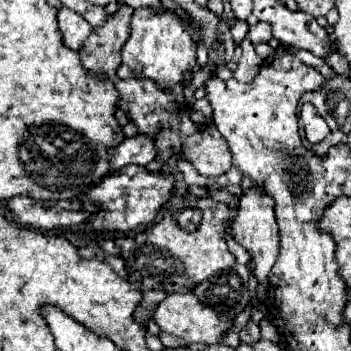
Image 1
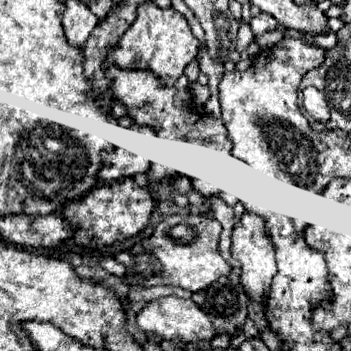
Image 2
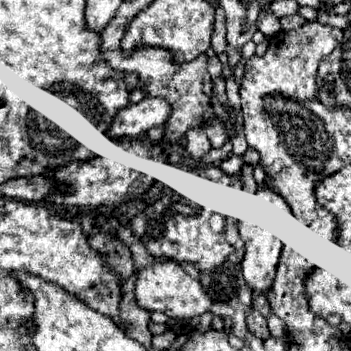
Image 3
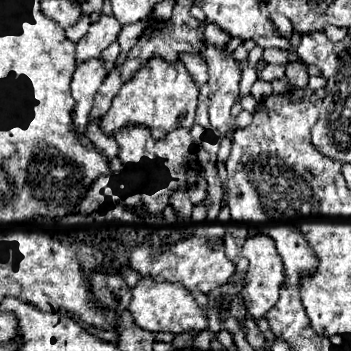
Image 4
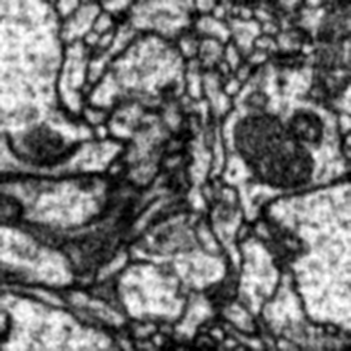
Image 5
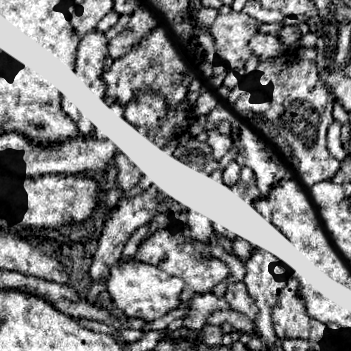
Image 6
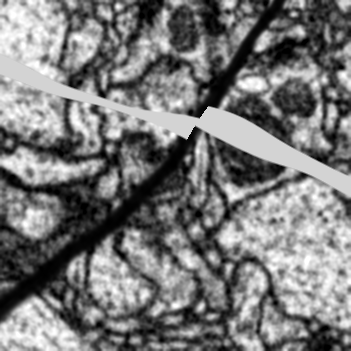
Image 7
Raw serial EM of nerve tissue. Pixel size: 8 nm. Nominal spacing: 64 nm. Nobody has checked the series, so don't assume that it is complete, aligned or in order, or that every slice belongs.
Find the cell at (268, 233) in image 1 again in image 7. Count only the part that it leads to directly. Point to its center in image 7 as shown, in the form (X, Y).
(250, 284)

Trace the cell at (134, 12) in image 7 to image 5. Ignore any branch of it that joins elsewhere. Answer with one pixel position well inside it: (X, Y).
(104, 22)

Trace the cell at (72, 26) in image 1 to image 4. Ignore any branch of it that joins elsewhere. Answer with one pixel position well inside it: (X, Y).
(86, 82)

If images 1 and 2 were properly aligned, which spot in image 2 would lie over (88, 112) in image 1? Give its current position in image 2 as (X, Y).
(90, 105)

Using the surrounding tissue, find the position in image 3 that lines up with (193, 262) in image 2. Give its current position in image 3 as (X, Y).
(200, 236)

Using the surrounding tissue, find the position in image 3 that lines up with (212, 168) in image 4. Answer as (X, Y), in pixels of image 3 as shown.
(227, 100)

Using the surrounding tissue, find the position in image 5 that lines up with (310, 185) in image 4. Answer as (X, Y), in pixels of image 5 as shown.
(304, 142)

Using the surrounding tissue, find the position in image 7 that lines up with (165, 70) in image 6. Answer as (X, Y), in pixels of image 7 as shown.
(162, 98)

